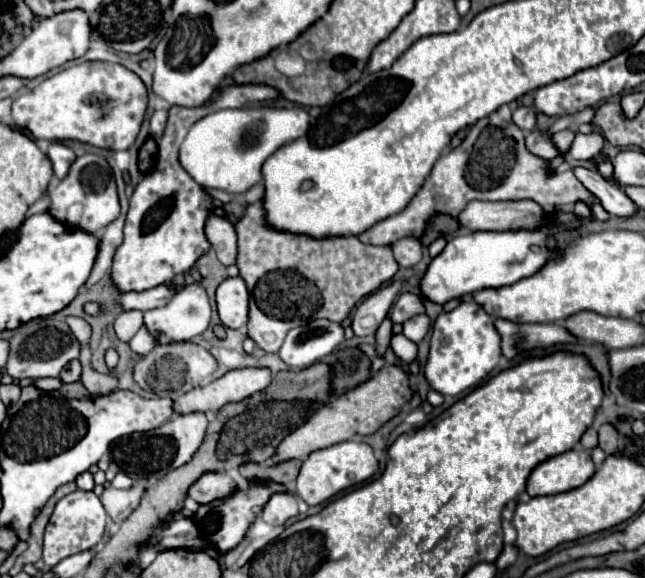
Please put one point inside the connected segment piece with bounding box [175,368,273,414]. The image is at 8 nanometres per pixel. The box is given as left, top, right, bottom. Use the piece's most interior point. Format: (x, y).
(237, 385)

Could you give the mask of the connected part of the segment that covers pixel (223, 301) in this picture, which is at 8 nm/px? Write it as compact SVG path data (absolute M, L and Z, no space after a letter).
M227 278L217 288L217 310L223 326L243 328L247 324L247 286L243 278Z

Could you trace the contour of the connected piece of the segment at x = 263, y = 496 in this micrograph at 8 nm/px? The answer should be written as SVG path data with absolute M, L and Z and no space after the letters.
M253 480L249 482L245 488L237 486L235 492L227 498L219 498L219 500L213 500L209 504L199 504L199 508L195 510L193 514L193 520L199 528L201 538L205 538L209 542L209 546L217 552L217 554L227 554L229 550L233 550L247 534L249 526L255 522L257 514L253 512L253 508L261 508L269 502L271 494L277 494L277 492L285 492L287 488L283 484L277 484L277 482L261 482L261 480Z

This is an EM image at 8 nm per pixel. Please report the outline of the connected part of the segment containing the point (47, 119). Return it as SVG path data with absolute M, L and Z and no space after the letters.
M85 62L49 76L39 86L35 86L35 90L29 90L27 94L17 94L15 106L11 106L11 116L15 124L19 128L27 128L33 134L33 138L75 140L115 152L115 150L127 150L135 142L141 122L145 118L145 108L147 108L147 90L135 72L113 62Z

